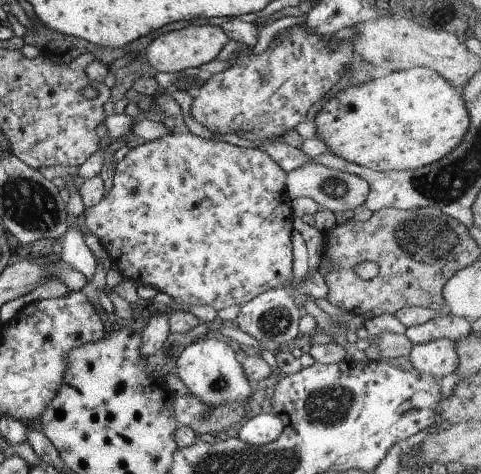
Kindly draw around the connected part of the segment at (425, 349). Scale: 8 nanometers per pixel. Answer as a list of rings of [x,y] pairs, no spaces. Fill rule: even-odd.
[[[437,338],[431,342],[415,344],[411,347],[408,360],[417,372],[425,372],[441,379],[451,374],[459,364],[455,345],[449,338]]]

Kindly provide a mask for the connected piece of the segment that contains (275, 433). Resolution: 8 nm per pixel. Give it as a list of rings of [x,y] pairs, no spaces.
[[[274,412],[260,413],[250,417],[245,424],[237,428],[237,436],[251,446],[264,445],[279,438],[283,423]]]

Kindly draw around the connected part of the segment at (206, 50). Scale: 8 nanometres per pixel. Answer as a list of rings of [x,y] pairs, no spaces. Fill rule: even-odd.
[[[188,25],[179,30],[165,32],[146,45],[145,62],[157,72],[181,72],[186,68],[195,68],[216,59],[228,41],[229,38],[227,34],[223,34],[220,25]]]

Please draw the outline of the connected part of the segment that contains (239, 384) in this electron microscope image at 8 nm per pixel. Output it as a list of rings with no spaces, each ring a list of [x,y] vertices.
[[[212,335],[190,342],[177,357],[174,373],[187,388],[188,394],[209,406],[223,406],[231,402],[243,402],[250,398],[252,390],[243,376],[241,364],[235,360],[233,349]]]

